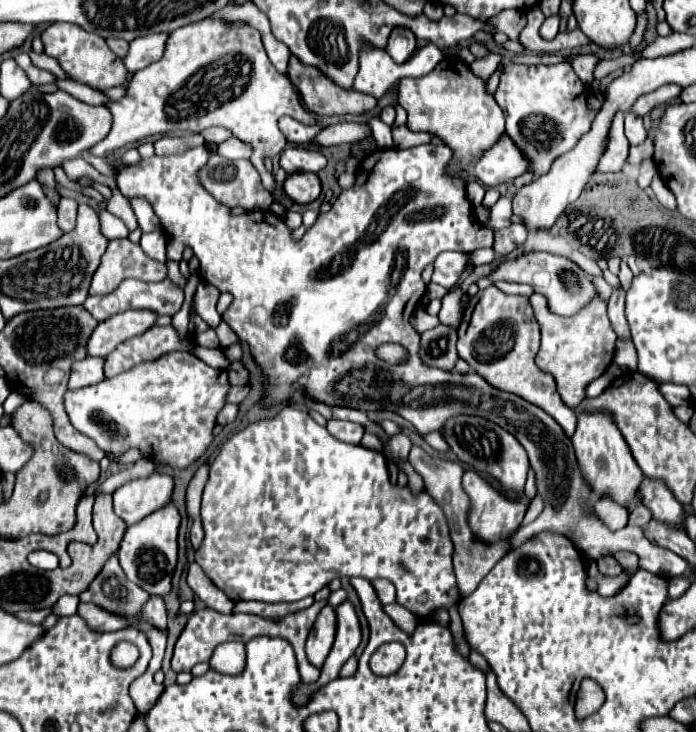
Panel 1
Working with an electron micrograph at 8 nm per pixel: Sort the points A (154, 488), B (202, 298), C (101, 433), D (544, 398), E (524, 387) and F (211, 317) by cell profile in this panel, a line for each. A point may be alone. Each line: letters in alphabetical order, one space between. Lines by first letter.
A
B F
C
D E

